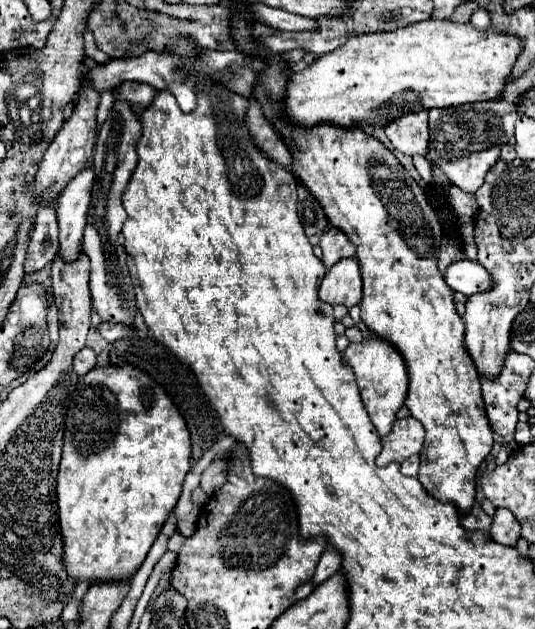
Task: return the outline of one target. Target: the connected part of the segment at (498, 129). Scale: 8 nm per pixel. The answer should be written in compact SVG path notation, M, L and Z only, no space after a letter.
M505 100L461 104L451 108L433 108L429 110L429 154L427 160L439 166L455 186L465 192L475 194L487 170L499 160L499 150L515 132L515 104Z

